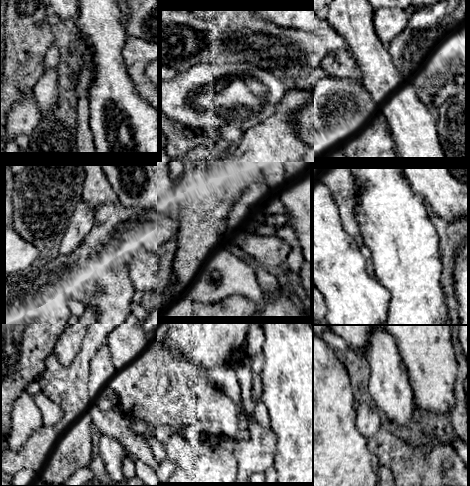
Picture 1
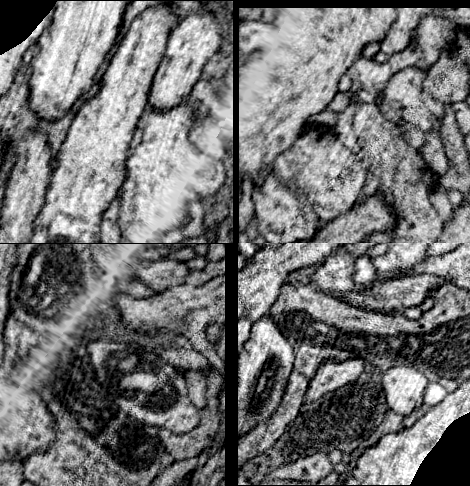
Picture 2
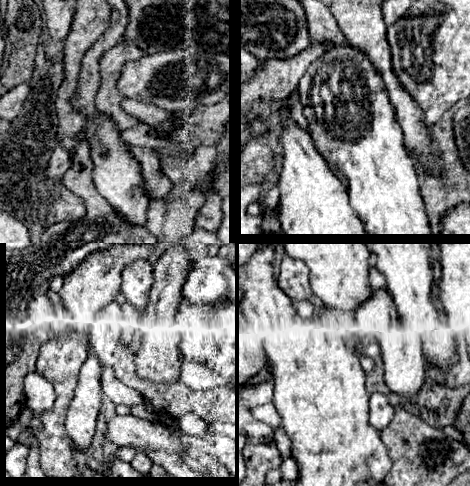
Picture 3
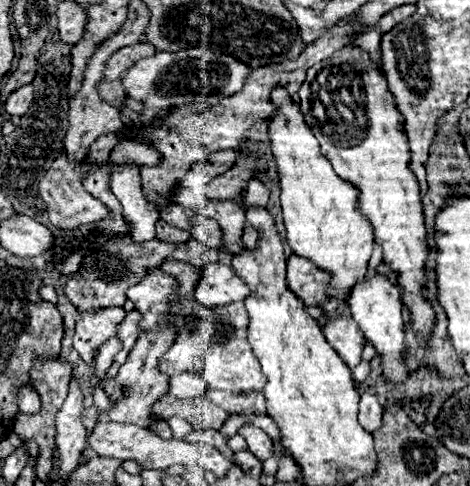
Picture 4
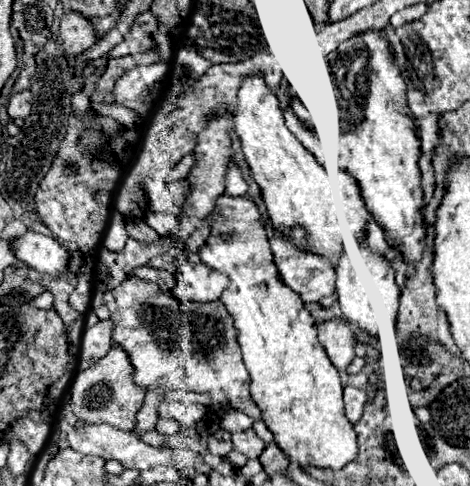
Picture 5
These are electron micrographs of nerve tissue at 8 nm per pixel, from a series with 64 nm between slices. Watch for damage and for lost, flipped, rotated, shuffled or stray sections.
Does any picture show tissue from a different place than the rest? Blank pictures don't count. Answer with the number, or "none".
none

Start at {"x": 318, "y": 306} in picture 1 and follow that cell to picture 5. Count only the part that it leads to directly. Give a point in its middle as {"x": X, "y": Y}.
{"x": 339, "y": 338}

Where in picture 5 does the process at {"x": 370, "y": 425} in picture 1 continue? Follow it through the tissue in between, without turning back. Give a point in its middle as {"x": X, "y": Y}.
{"x": 355, "y": 399}

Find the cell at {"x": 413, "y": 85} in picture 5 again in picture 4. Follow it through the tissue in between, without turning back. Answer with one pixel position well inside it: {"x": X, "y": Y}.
{"x": 455, "y": 46}

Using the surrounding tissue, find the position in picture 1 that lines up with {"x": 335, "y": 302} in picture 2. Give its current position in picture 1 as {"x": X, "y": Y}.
{"x": 134, "y": 266}

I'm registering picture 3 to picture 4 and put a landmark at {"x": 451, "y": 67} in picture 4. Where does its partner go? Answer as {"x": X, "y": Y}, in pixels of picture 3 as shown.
{"x": 455, "y": 62}

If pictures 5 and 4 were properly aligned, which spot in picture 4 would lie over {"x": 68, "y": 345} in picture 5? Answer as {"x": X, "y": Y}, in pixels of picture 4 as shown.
{"x": 67, "y": 334}

